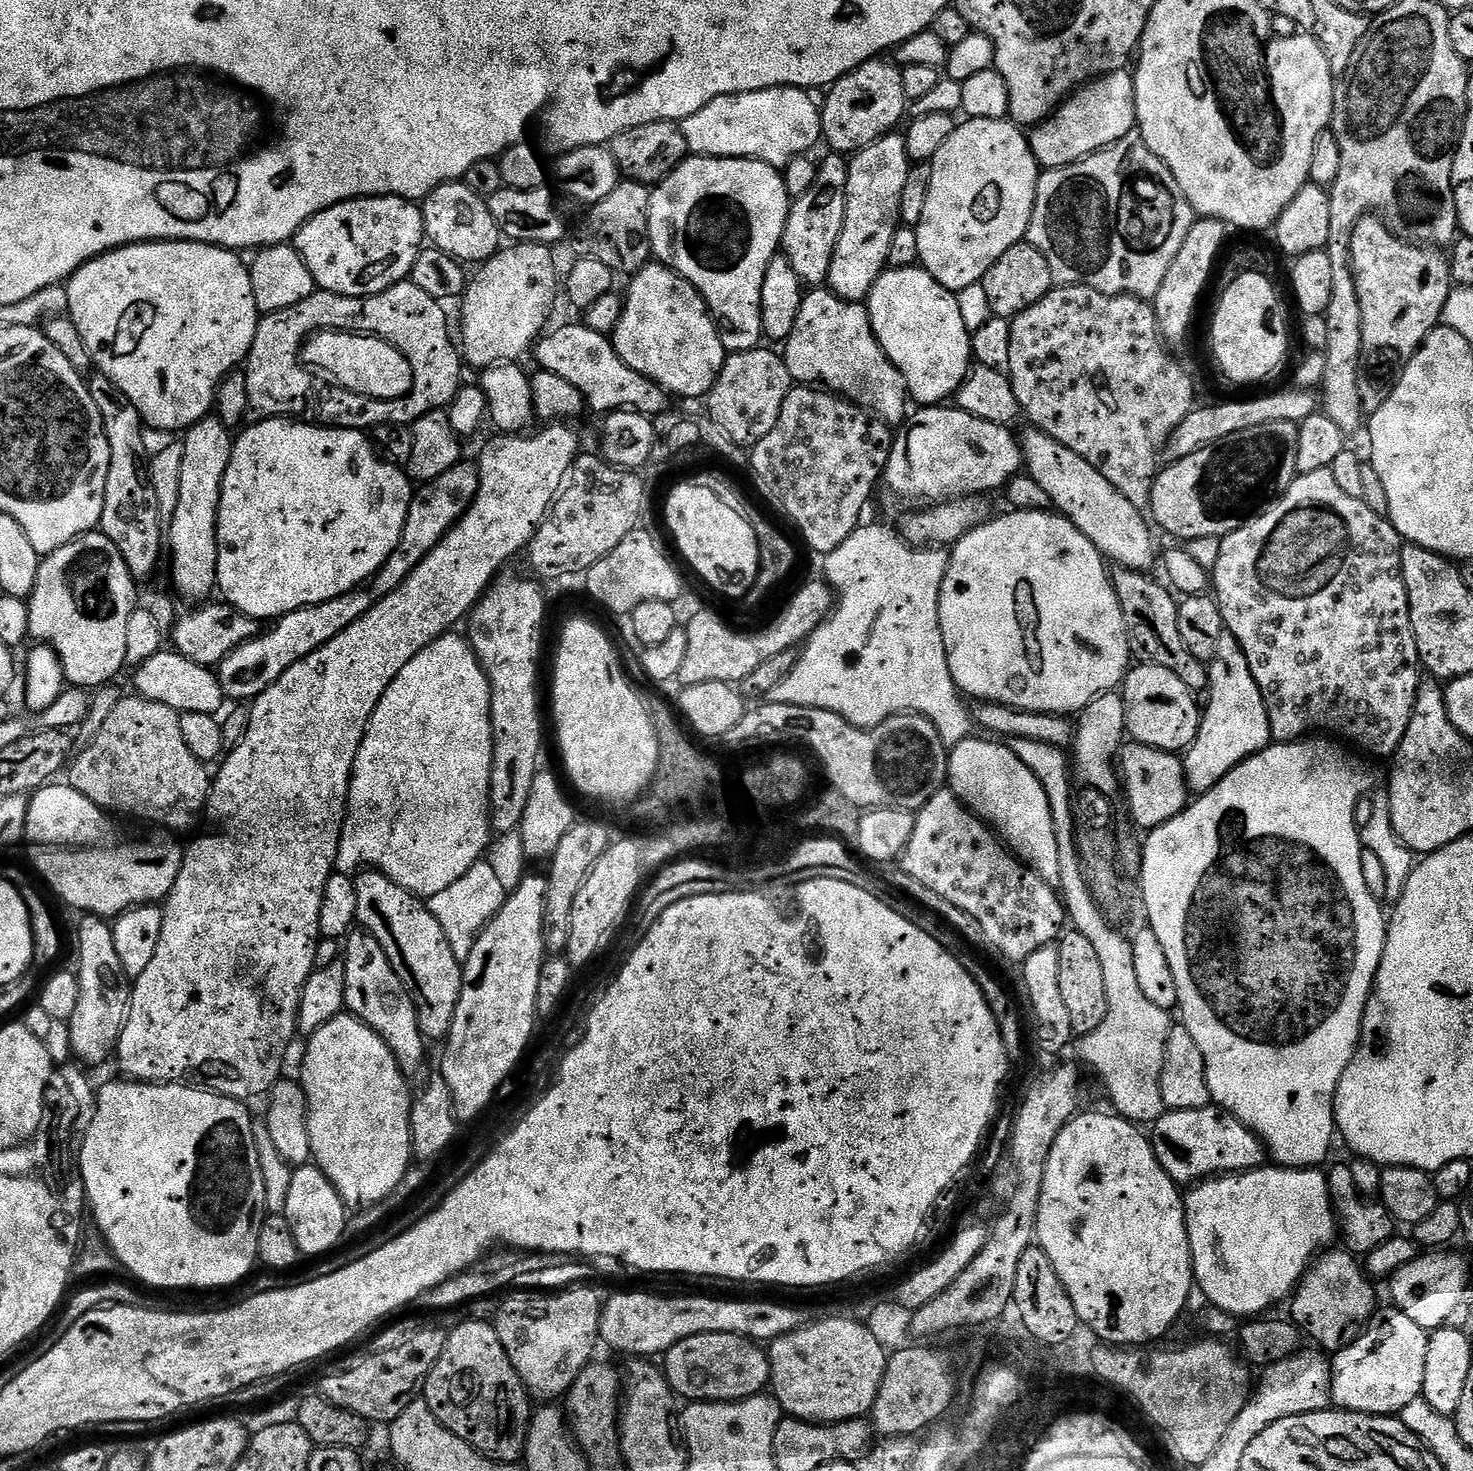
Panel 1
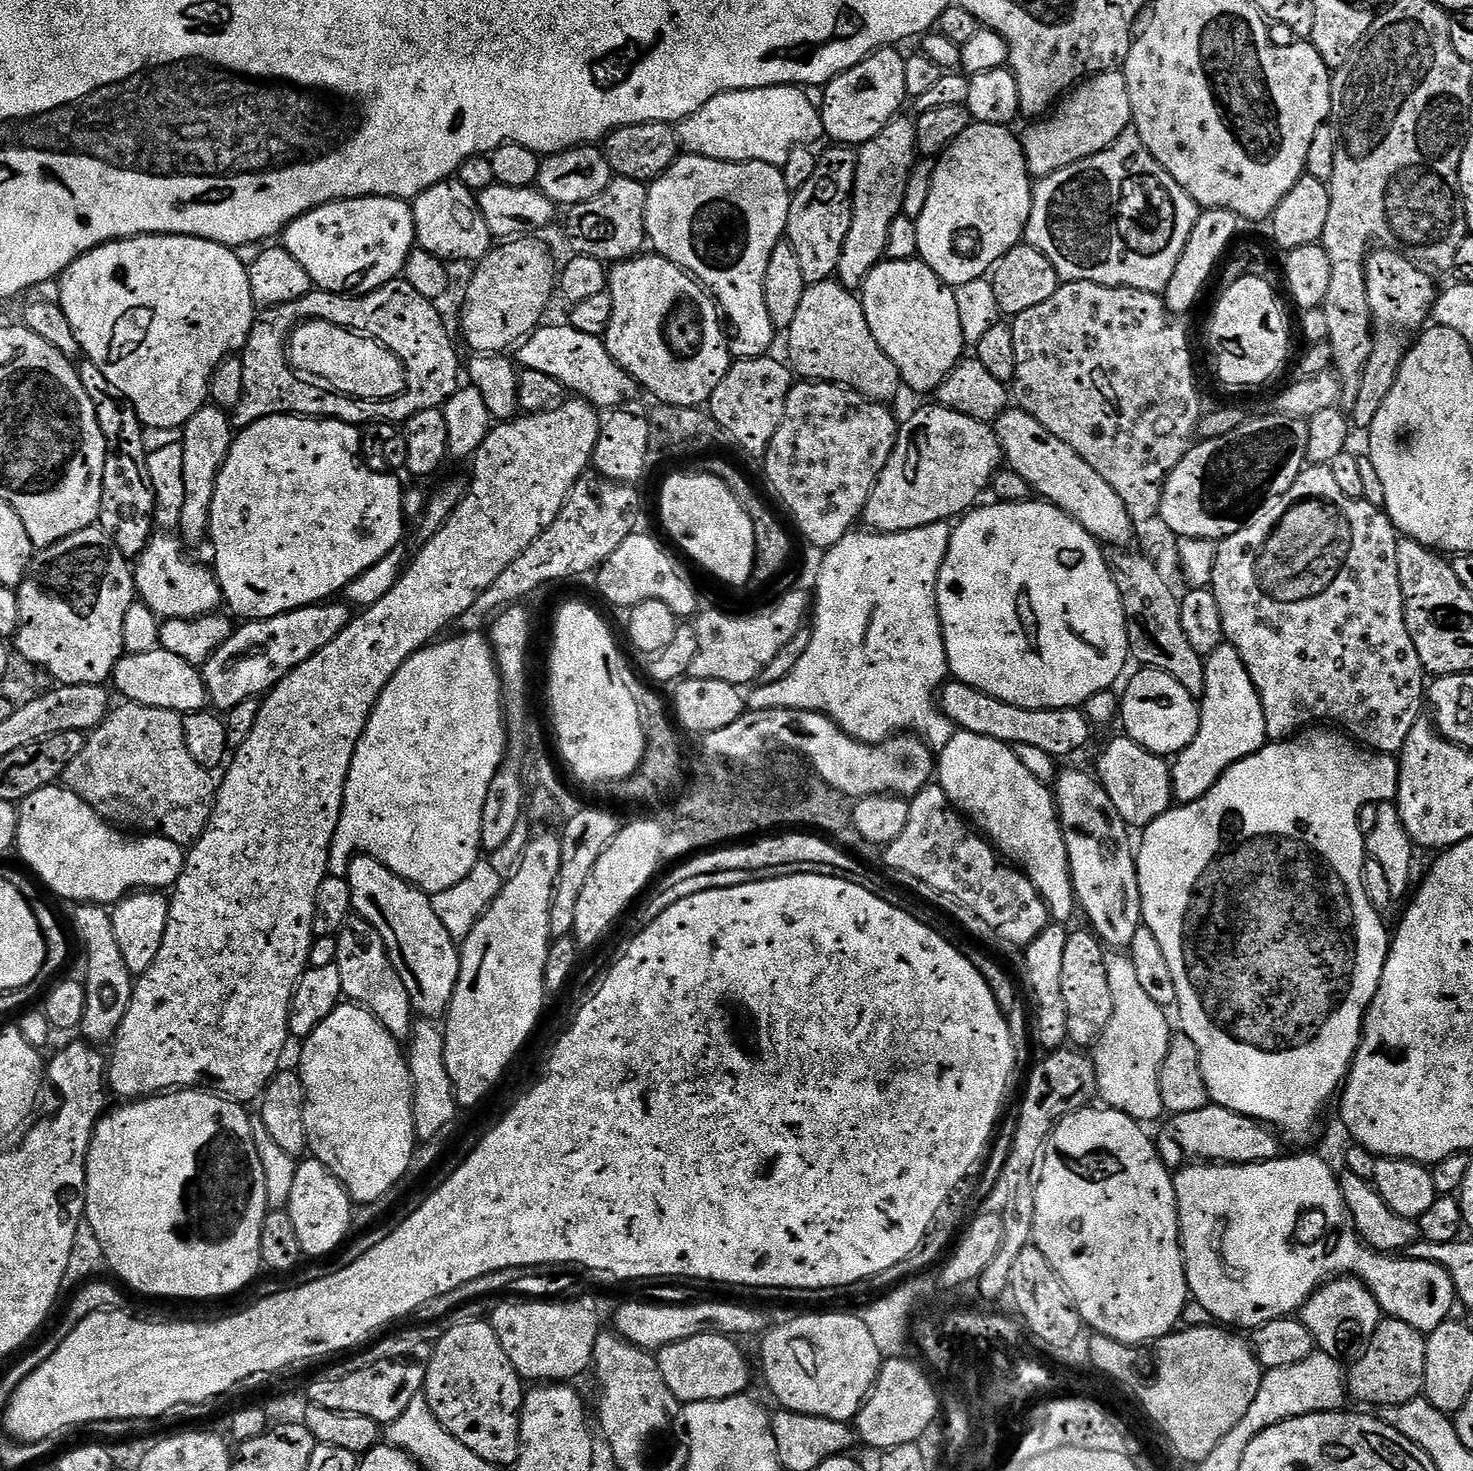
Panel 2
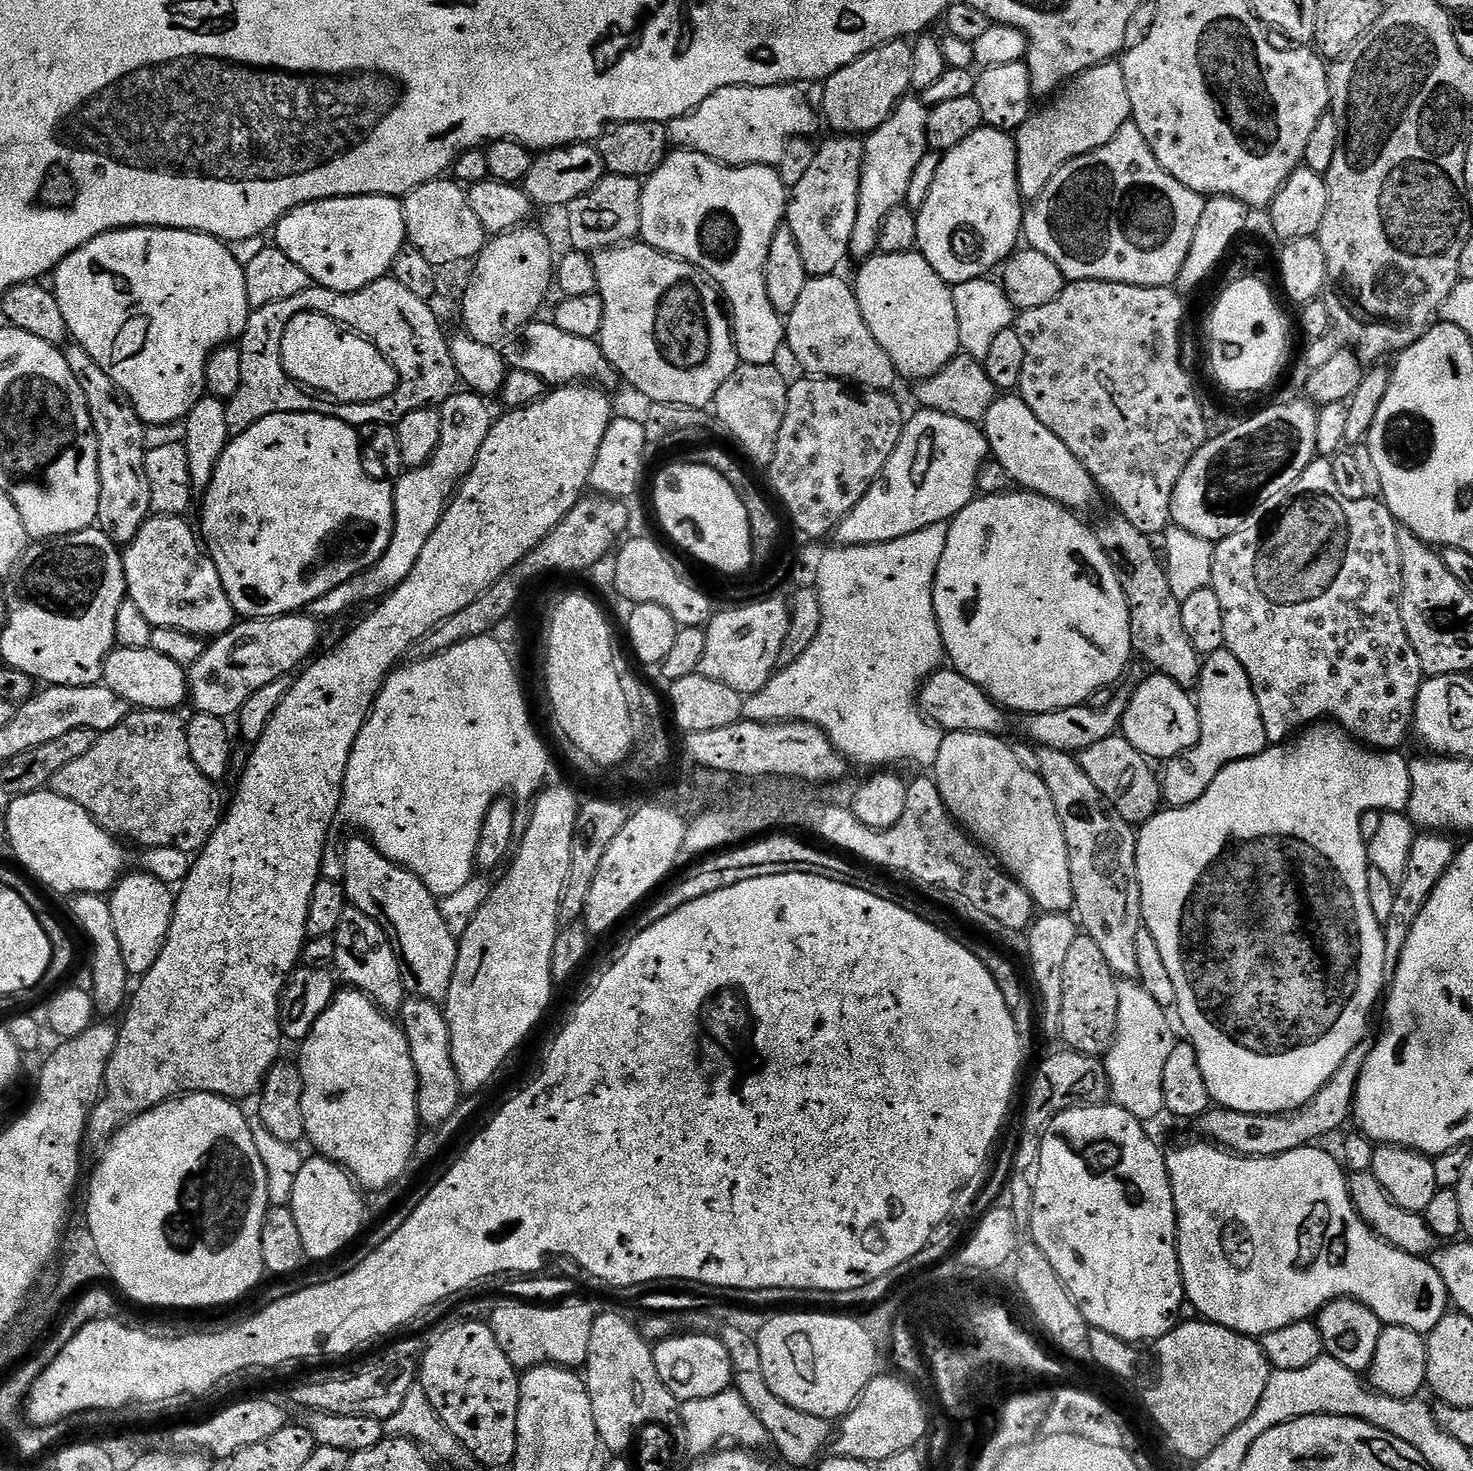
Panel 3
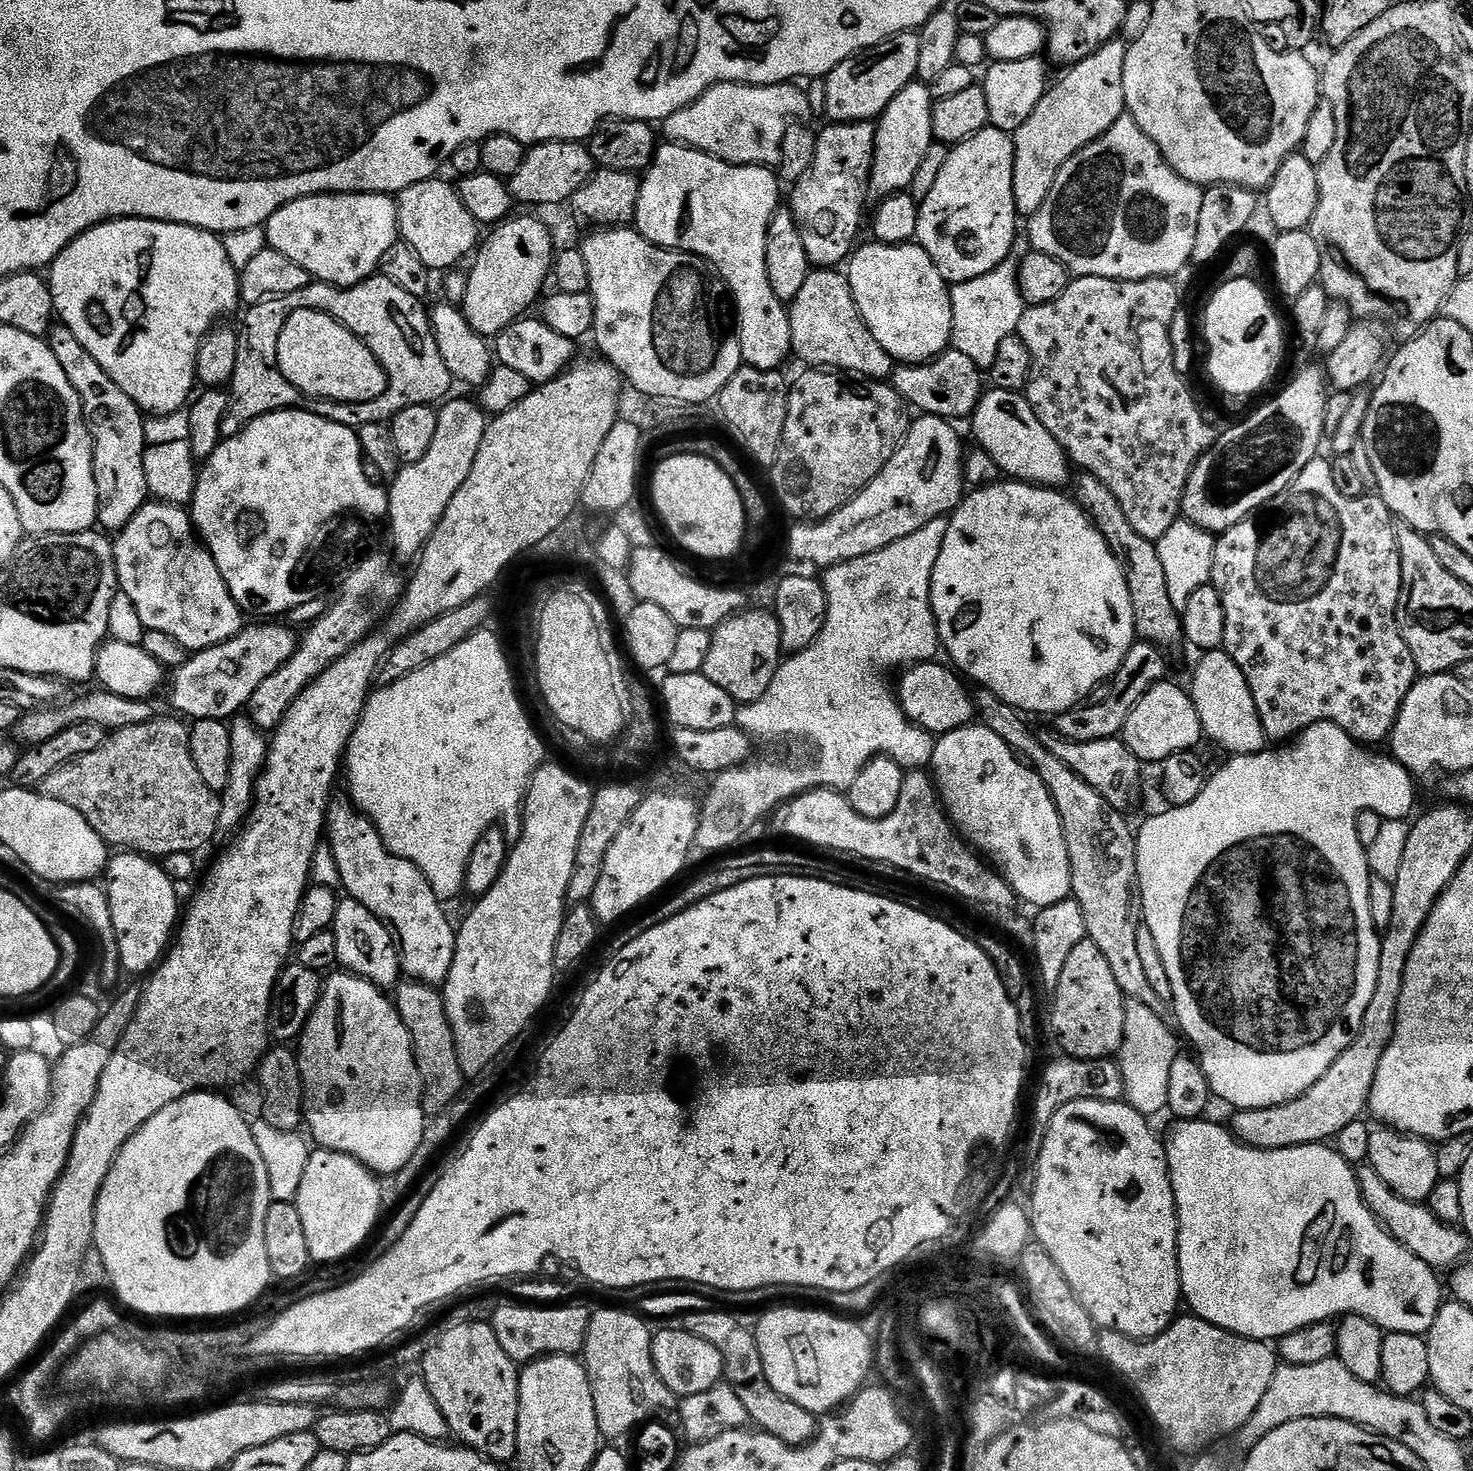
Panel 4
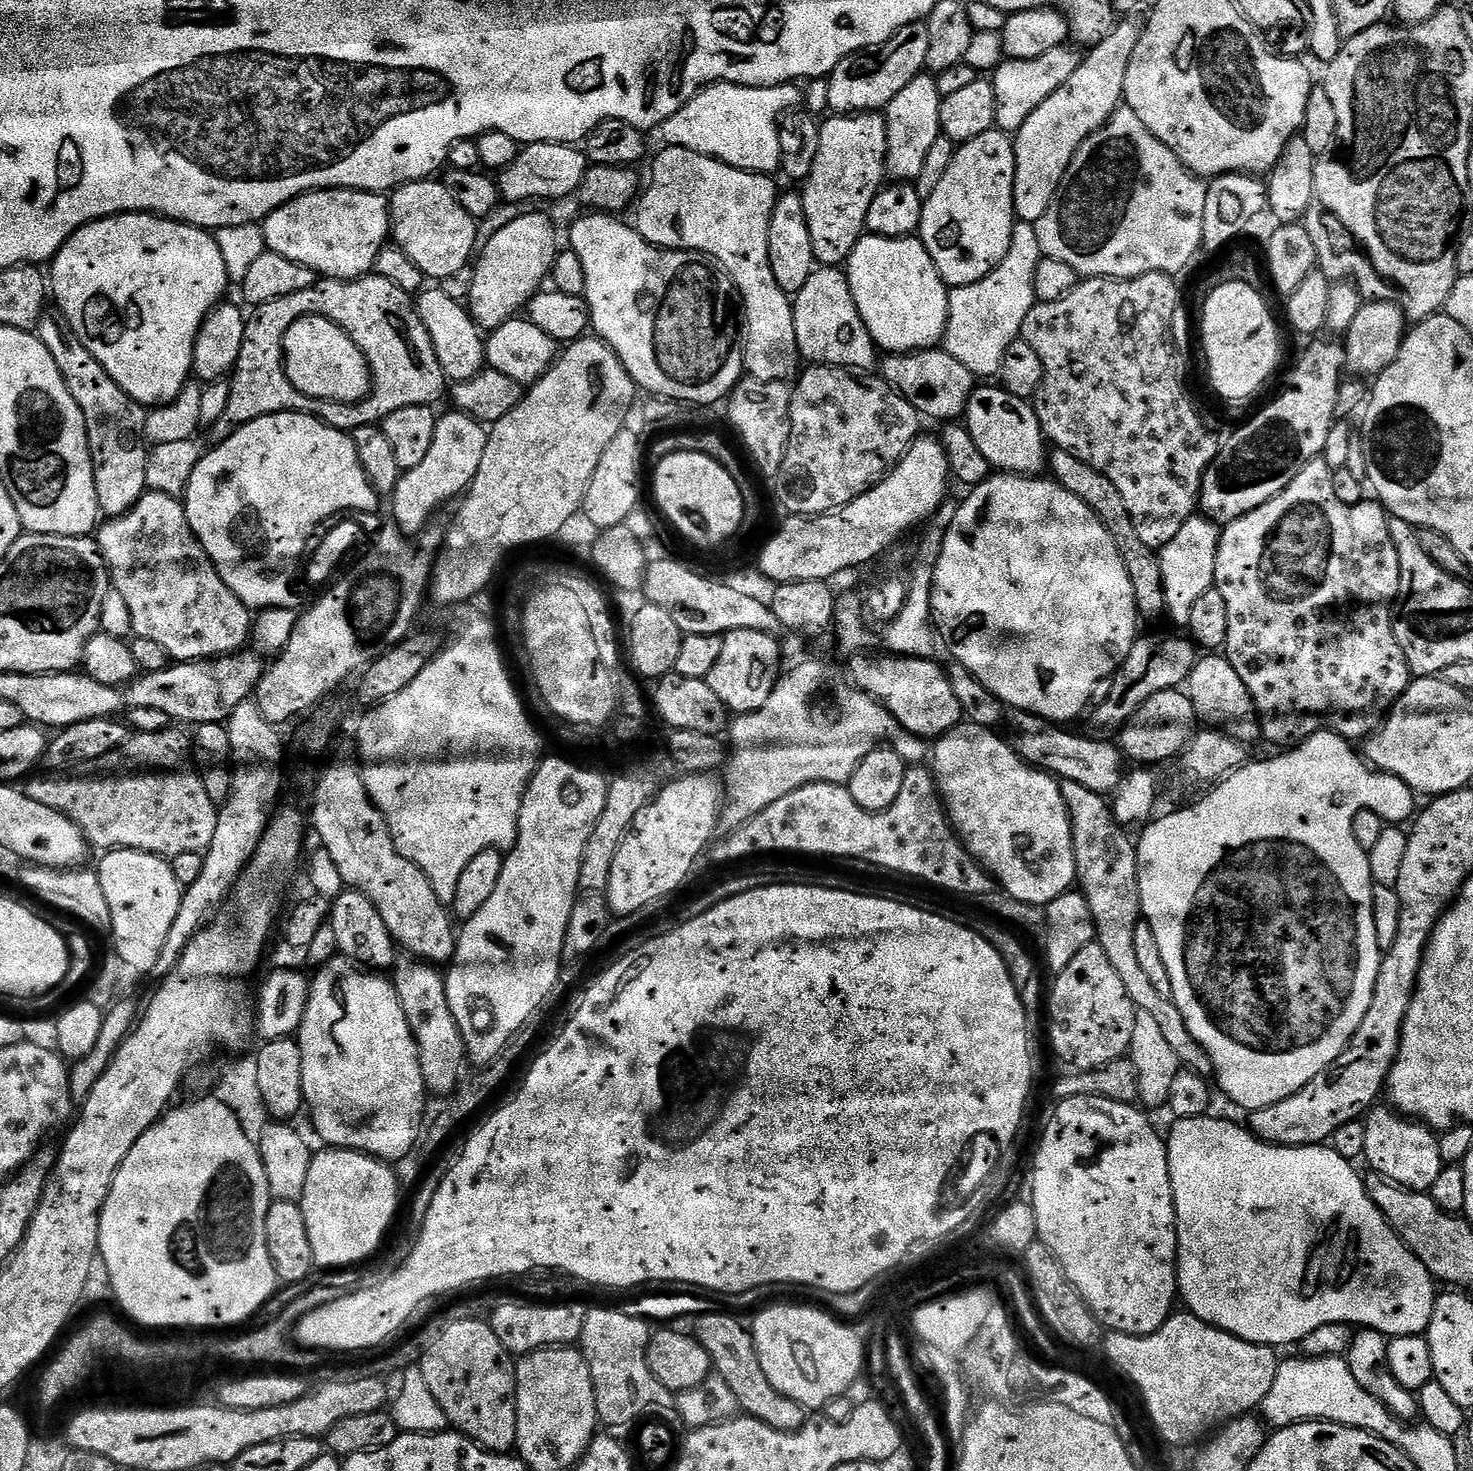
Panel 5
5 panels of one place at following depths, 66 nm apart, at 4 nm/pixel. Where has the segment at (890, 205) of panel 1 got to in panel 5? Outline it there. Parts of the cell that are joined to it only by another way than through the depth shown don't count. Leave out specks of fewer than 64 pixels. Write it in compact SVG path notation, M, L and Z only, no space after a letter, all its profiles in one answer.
M921 74L888 103L886 109L888 167L886 172L893 181L912 182L922 174L922 166L926 163L926 154L930 154L930 146L934 146L934 142L938 142L938 138L942 135L940 130L941 99L936 85L936 76Z

